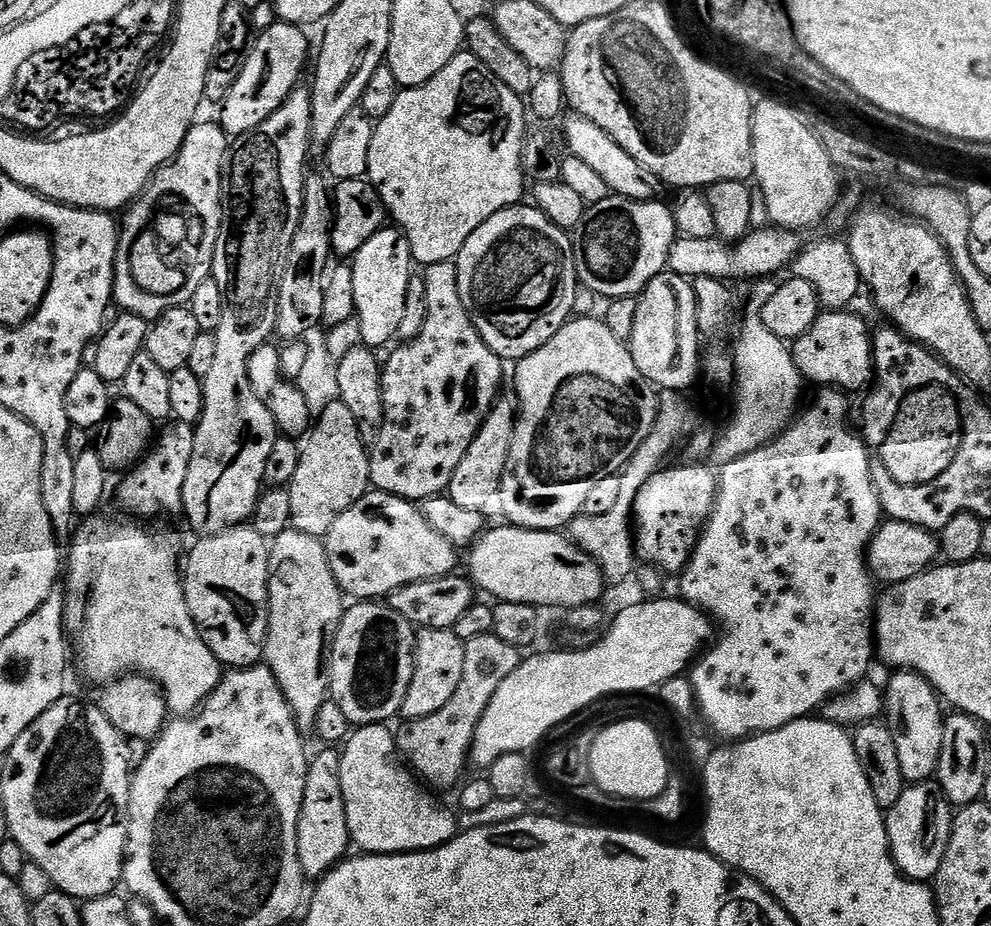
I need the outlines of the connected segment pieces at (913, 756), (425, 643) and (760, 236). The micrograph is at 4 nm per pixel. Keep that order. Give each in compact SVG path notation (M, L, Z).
M896 670L891 674L888 692L886 688L886 720L894 734L894 746L898 746L898 763L902 765L902 774L908 784L923 784L936 774L938 758L942 754L946 712L926 678L907 670Z
M422 628L415 633L416 665L410 678L410 690L406 690L406 698L402 698L399 719L411 722L418 718L430 718L437 710L442 710L446 702L458 690L458 682L462 682L462 669L466 663L464 641L459 640L451 630L446 628Z
M775 226L749 231L743 240L735 241L733 244L719 238L707 240L686 236L677 239L673 244L667 271L685 278L705 276L725 282L732 280L753 282L764 277L775 277L783 268L787 269L800 252L802 244L796 241L796 236L795 231L781 230Z

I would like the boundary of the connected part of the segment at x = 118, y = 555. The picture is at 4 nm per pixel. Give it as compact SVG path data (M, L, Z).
M93 514L87 519L83 521L75 529L74 535L72 537L72 543L67 545L66 548L66 580L68 576L68 584L66 583L66 591L64 594L64 626L67 632L67 635L70 637L70 644L71 647L74 649L74 660L80 663L80 668L84 671L84 676L88 680L93 680L96 683L96 686L103 686L108 683L109 680L115 680L121 674L139 674L141 676L149 676L150 679L155 680L157 684L160 685L161 688L164 690L164 700L168 704L168 711L171 713L173 717L176 718L183 718L185 716L192 715L193 712L196 711L197 708L203 704L205 698L213 692L214 689L218 686L218 682L220 681L222 675L222 665L220 663L220 659L214 654L214 650L210 650L210 646L206 646L206 642L202 642L202 634L198 634L198 626L194 626L194 618L190 618L190 610L186 606L186 598L184 597L184 585L182 583L182 568L181 565L178 563L176 564L176 548L174 545L171 544L170 541L167 540L166 537L163 536L160 532L147 532L146 529L143 528L140 523L137 522L135 519L132 518L124 518L128 520L107 520L106 517L100 516L101 514Z

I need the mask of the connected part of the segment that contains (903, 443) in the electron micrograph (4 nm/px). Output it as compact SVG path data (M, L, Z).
M940 385L919 388L900 404L898 418L886 436L886 442L879 445L878 462L899 485L928 484L937 480L953 464L962 436L959 400Z

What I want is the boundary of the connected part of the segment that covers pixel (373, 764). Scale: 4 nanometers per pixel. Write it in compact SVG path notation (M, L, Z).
M387 723L366 724L349 735L340 752L342 798L346 802L346 822L352 844L361 853L373 856L399 856L406 852L428 852L448 844L458 835L458 816L435 800L433 793L405 765L396 751L396 738Z

